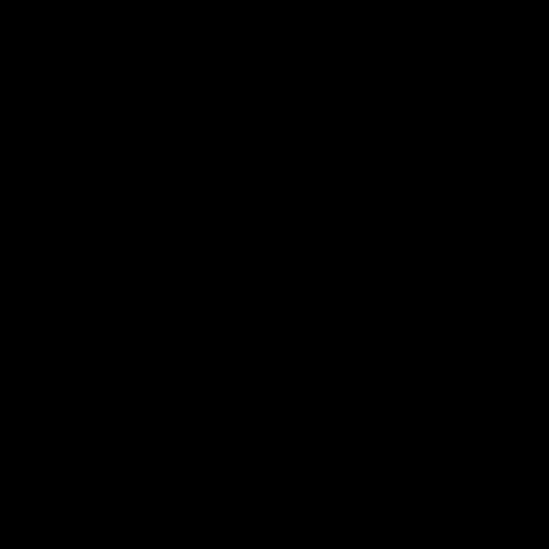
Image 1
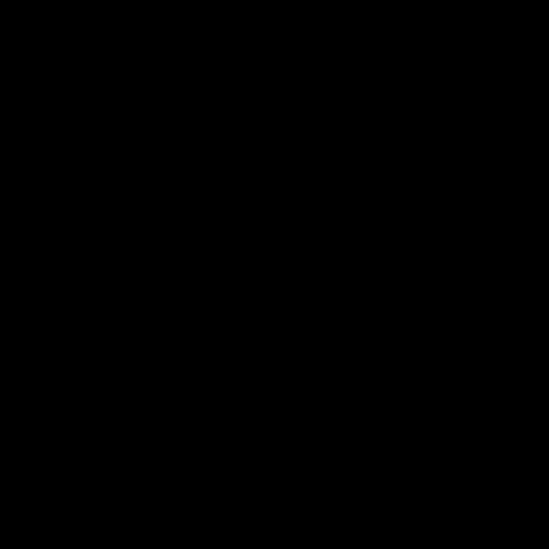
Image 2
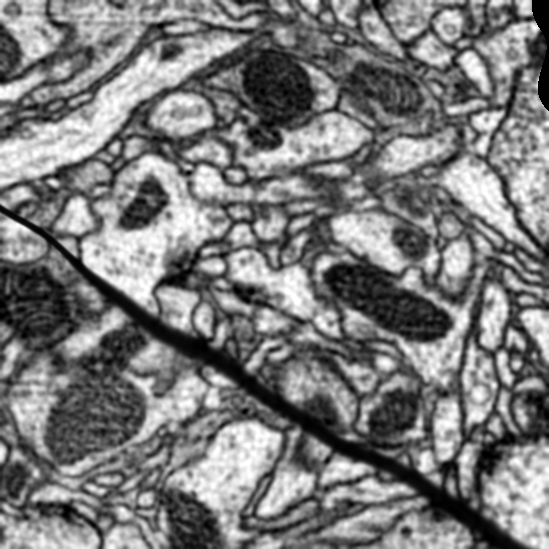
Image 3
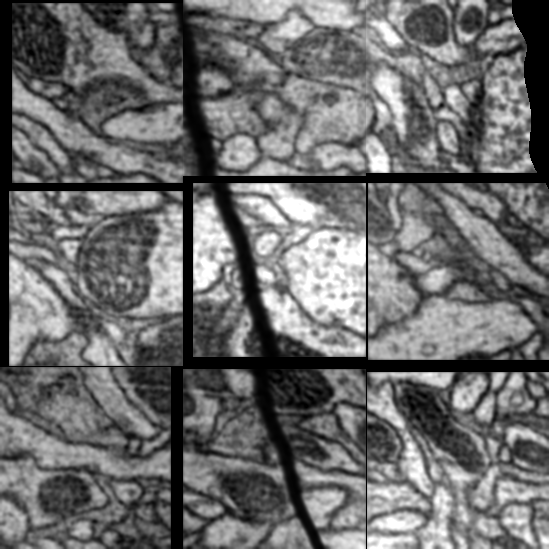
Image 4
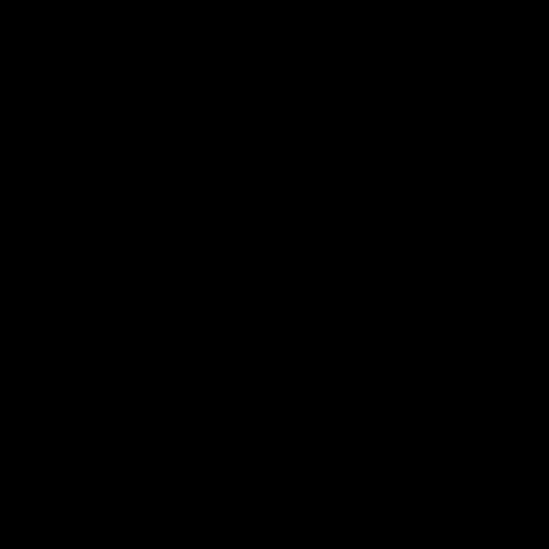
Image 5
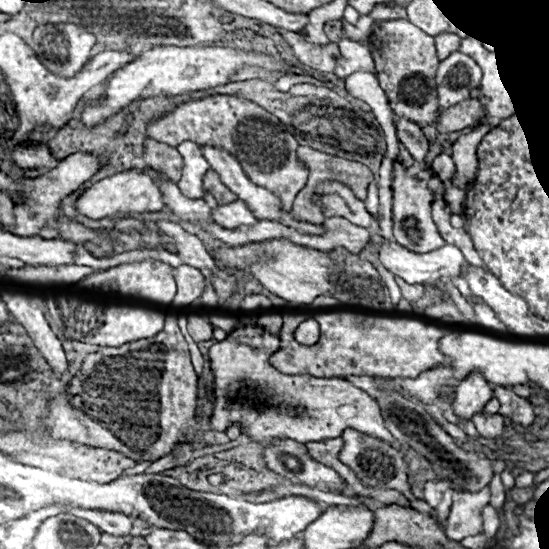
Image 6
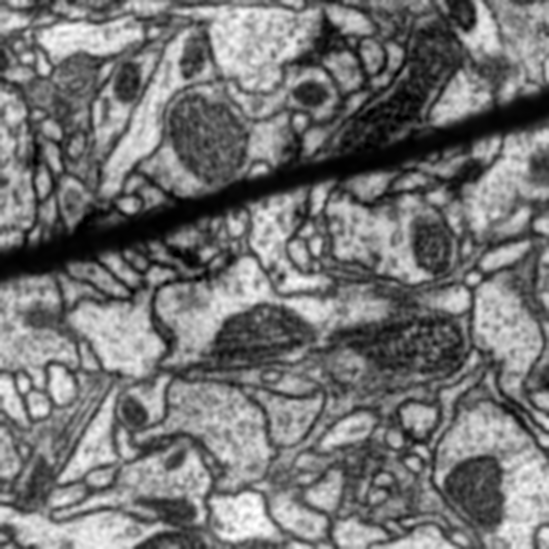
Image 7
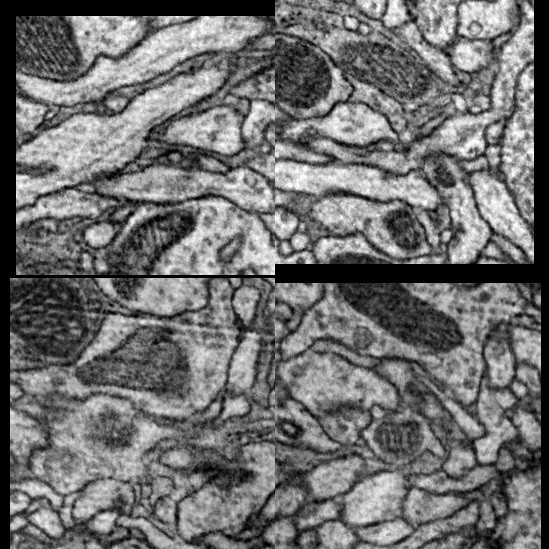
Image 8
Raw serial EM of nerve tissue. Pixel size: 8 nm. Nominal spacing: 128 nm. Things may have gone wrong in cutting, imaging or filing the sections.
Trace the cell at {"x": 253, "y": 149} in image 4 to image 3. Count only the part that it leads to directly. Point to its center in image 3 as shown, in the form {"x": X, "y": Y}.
{"x": 206, "y": 151}

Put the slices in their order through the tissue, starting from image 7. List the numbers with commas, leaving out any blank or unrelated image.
7, 4, 6, 8, 3

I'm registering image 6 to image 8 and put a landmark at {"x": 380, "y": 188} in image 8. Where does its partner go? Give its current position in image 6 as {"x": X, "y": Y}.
{"x": 352, "y": 261}

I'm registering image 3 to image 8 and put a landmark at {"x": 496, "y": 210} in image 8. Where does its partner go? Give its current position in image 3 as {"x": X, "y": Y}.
{"x": 489, "y": 207}

